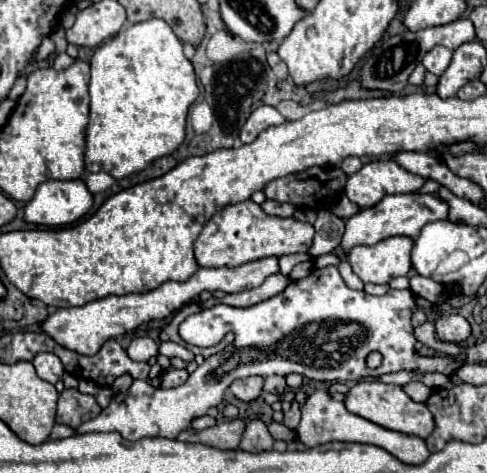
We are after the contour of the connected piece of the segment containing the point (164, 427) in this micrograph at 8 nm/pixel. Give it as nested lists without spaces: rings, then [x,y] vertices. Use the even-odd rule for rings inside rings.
[[[336,266],[314,268],[306,278],[290,282],[280,294],[248,308],[254,310],[238,310],[250,312],[246,318],[230,322],[236,334],[234,342],[206,358],[182,386],[152,388],[144,380],[134,380],[128,392],[116,394],[108,408],[96,418],[82,422],[76,432],[120,432],[126,440],[146,436],[176,438],[182,430],[190,428],[190,420],[204,416],[208,408],[222,402],[224,390],[234,380],[254,374],[266,378],[272,374],[288,376],[298,372],[312,380],[356,382],[358,378],[374,378],[400,370],[442,372],[452,376],[462,364],[462,360],[450,360],[446,356],[430,358],[416,354],[410,318],[418,304],[412,290],[388,290],[384,296],[370,296],[348,288]],[[374,350],[382,354],[382,364],[376,370],[366,366],[366,356]]]

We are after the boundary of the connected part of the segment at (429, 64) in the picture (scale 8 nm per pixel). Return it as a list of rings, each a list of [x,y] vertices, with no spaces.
[[[434,46],[434,48],[422,58],[422,64],[424,64],[424,68],[426,68],[428,72],[440,76],[440,74],[448,68],[450,60],[452,60],[452,52],[450,52],[448,48],[444,48],[444,46]]]

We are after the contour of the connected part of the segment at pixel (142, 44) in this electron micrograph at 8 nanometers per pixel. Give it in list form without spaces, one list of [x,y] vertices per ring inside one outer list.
[[[152,18],[152,20],[146,20],[146,22],[138,22],[138,24],[132,24],[132,26],[126,26],[122,28],[116,36],[112,36],[108,42],[104,42],[104,46],[98,46],[92,60],[90,60],[90,66],[92,66],[92,78],[90,78],[90,124],[88,124],[88,130],[86,130],[86,170],[88,172],[108,172],[112,174],[116,180],[124,178],[124,176],[130,176],[134,172],[140,172],[144,170],[150,162],[154,162],[156,158],[162,158],[162,156],[168,156],[172,154],[184,140],[184,128],[186,128],[186,116],[188,116],[188,108],[192,106],[192,102],[198,98],[200,90],[198,90],[198,84],[196,84],[196,74],[194,74],[194,66],[192,62],[184,56],[182,52],[182,42],[178,40],[178,36],[172,32],[172,28],[164,22],[164,20],[158,20],[158,18]]]

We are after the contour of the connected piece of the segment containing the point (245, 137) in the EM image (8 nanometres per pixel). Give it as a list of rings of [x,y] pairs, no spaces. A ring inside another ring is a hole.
[[[258,106],[258,108],[250,114],[250,118],[246,120],[246,124],[242,126],[242,130],[240,130],[240,140],[242,140],[244,144],[250,144],[250,142],[254,142],[254,138],[256,138],[262,130],[266,130],[268,126],[278,126],[278,124],[282,124],[282,122],[286,122],[286,118],[284,118],[274,106]]]

